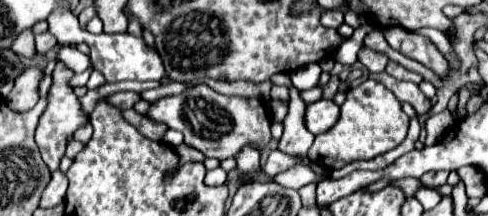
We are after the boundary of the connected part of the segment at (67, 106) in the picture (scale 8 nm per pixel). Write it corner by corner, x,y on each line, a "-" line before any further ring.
57,61
57,63
55,63
55,69
53,69
53,85
51,85
49,97
47,97
47,109
45,109
45,113
41,115
39,125
37,125
37,133
35,133
37,147
39,147
41,157
43,157
43,161
45,161
45,165
49,167
51,173
59,169
59,161
61,161
63,155
65,155
67,139
73,137
73,133
75,133
79,127
83,127
83,125
89,123
89,115
83,111
79,97
75,95
73,87
69,85
69,81
71,81
73,75
75,75
75,73
73,73
63,61

